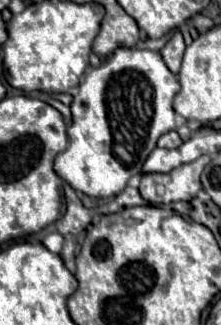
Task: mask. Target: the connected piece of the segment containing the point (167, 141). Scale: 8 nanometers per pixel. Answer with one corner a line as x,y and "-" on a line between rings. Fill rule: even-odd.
169,131
165,133
159,141
157,141
157,147
167,147
167,149
173,149
173,147
179,147
183,141
181,137
177,135
177,131

